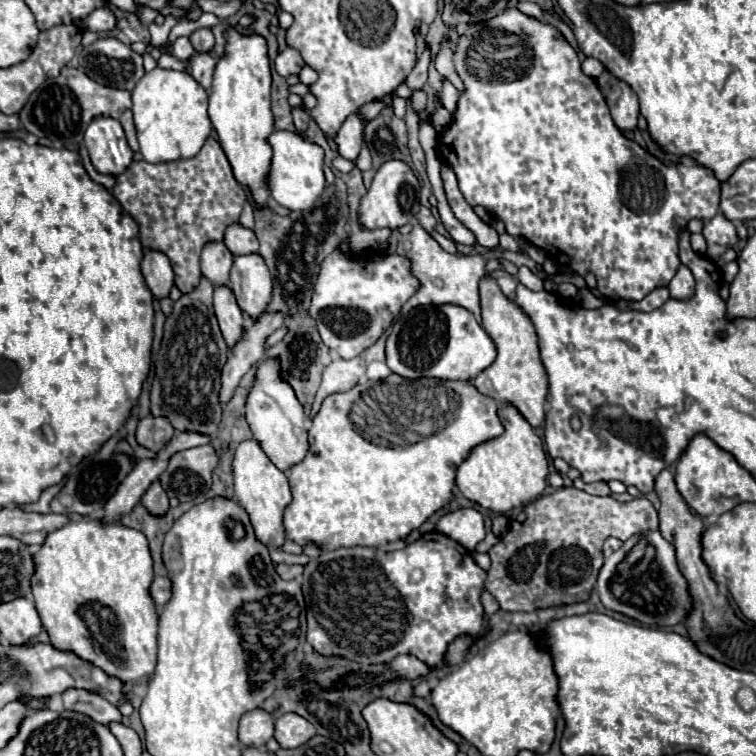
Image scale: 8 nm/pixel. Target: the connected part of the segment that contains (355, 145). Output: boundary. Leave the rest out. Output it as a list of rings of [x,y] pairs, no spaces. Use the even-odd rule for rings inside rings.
[[[351,114],[343,126],[339,129],[338,135],[335,138],[335,142],[339,146],[339,154],[347,160],[357,160],[359,156],[359,150],[361,150],[361,144],[363,144],[363,120],[360,116]]]

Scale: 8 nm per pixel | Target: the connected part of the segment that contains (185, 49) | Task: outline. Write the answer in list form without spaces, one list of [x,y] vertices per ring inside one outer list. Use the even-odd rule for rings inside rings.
[[[188,37],[178,38],[173,46],[172,53],[180,60],[186,60],[194,54],[195,50]]]

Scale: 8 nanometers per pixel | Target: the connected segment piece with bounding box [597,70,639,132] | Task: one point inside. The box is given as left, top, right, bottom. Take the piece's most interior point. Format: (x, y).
(622, 102)

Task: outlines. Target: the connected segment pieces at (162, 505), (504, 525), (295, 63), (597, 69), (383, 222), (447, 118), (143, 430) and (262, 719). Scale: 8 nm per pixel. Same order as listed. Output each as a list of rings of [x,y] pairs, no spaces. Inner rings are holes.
[[[159,480],[153,482],[149,486],[149,490],[143,494],[143,500],[141,500],[153,514],[165,514],[167,508],[169,508],[169,498],[165,494],[165,490],[161,488]]]
[[[503,514],[496,515],[492,520],[492,532],[497,536],[501,537],[507,532],[509,527],[509,519]]]
[[[287,46],[283,52],[279,52],[279,56],[275,58],[275,70],[287,78],[291,74],[299,74],[301,68],[305,66],[303,58],[301,58],[301,52],[299,50],[293,50],[291,46]]]
[[[585,58],[585,66],[583,66],[583,72],[585,72],[585,74],[597,78],[603,70],[605,70],[605,68],[603,68],[603,64],[601,64],[599,60],[595,60],[595,58]]]
[[[389,160],[377,170],[371,188],[361,200],[359,208],[361,224],[365,228],[401,228],[407,222],[413,222],[415,216],[419,214],[421,210],[419,196],[421,196],[421,186],[413,170],[403,160]]]
[[[437,106],[437,108],[433,110],[433,114],[431,114],[431,120],[433,120],[435,130],[437,130],[437,132],[443,132],[443,130],[449,126],[449,122],[451,122],[451,114],[449,114],[443,106]]]
[[[147,416],[139,422],[137,426],[137,444],[147,448],[147,450],[161,450],[161,446],[167,446],[169,440],[173,438],[175,430],[165,418],[153,418]]]
[[[263,708],[251,710],[241,716],[239,740],[243,746],[261,748],[267,744],[267,740],[273,738],[273,726],[275,726],[275,718],[267,710]]]

